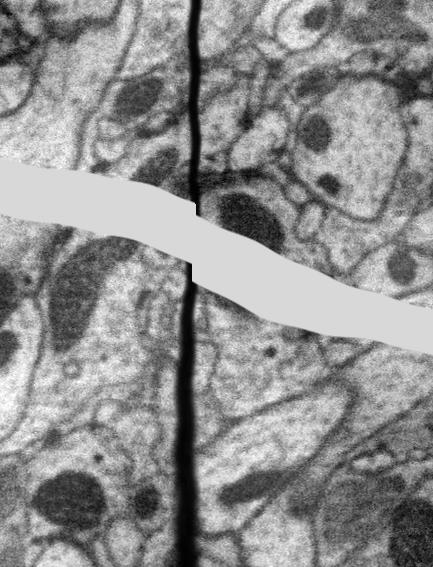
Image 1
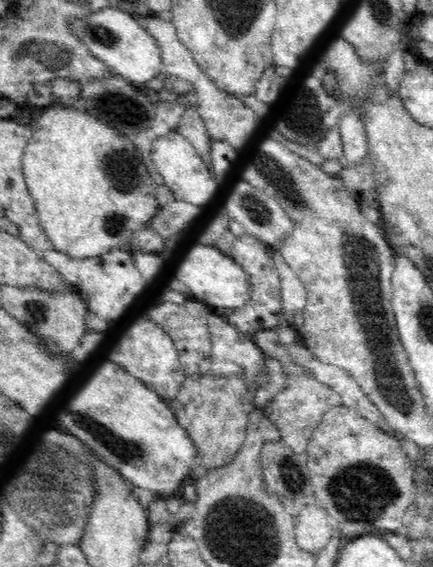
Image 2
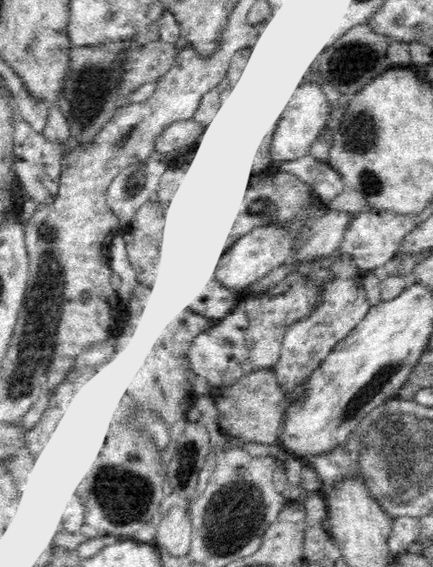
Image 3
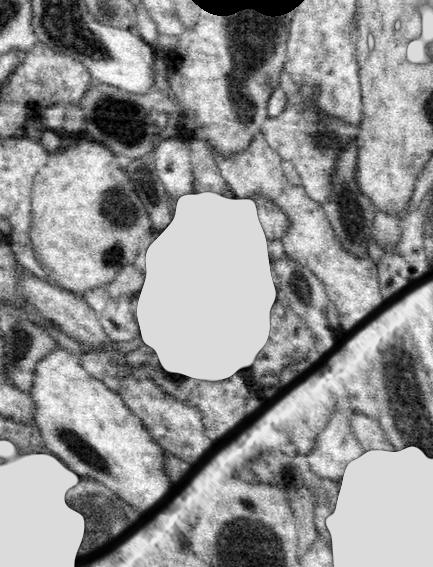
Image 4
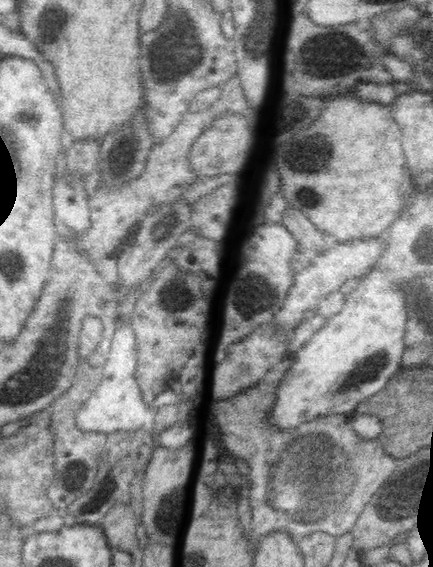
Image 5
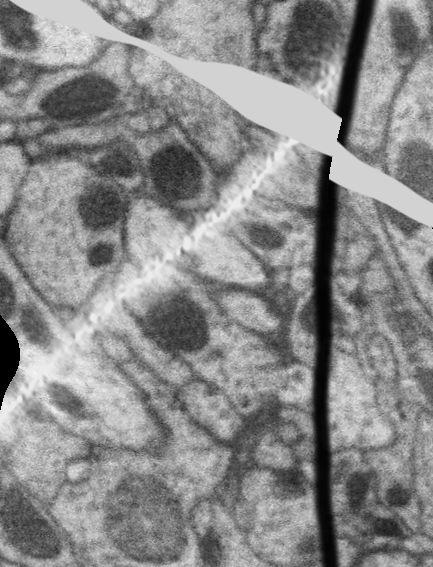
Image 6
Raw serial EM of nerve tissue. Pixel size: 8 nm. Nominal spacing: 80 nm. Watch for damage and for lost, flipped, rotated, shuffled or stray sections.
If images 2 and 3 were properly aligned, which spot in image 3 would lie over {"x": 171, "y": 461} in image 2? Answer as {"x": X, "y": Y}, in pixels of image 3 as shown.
{"x": 293, "y": 436}

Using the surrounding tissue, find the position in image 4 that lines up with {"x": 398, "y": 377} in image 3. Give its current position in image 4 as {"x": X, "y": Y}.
{"x": 78, "y": 459}

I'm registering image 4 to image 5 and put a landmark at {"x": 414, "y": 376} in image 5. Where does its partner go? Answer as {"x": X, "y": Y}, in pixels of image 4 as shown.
{"x": 9, "y": 428}

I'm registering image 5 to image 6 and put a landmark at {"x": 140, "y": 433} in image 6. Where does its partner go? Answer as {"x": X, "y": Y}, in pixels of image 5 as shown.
{"x": 312, "y": 395}

